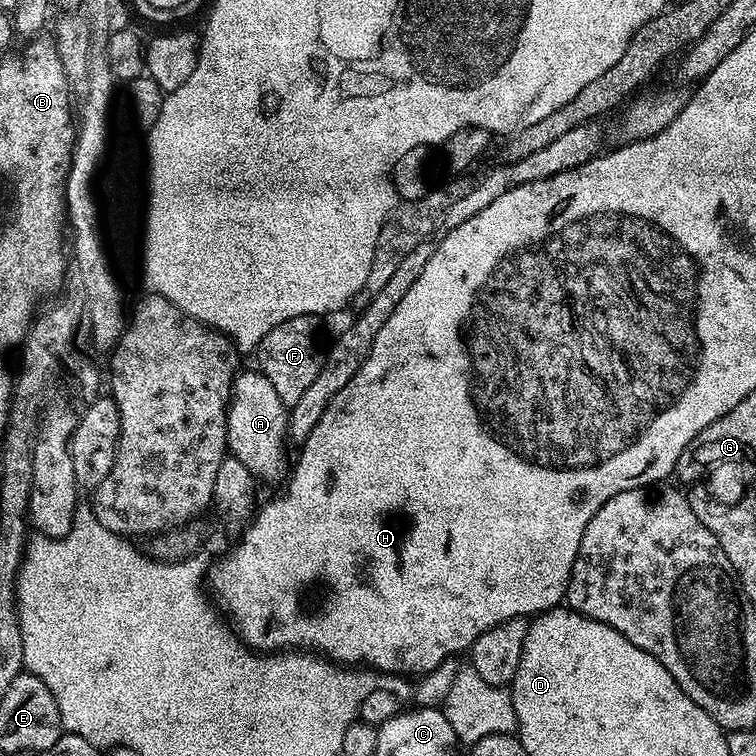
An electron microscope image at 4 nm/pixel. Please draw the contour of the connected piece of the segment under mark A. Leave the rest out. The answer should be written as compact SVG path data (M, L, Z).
M259 370L241 371L232 384L232 399L228 401L228 452L242 462L257 481L285 479L290 464L290 460L284 457L284 444L288 440L288 409L289 405L278 398L270 378L266 378Z

